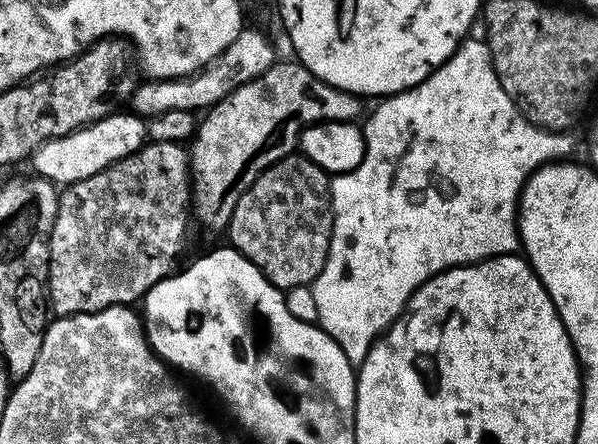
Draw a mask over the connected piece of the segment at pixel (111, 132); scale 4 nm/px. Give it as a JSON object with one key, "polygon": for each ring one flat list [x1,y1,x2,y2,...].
{"polygon":[[133,113,122,114,105,115,100,121,90,123,70,135,50,139,44,145,40,145,32,156,33,174,49,179,55,185,69,185,100,173,116,161,145,147,148,142,146,121]]}

